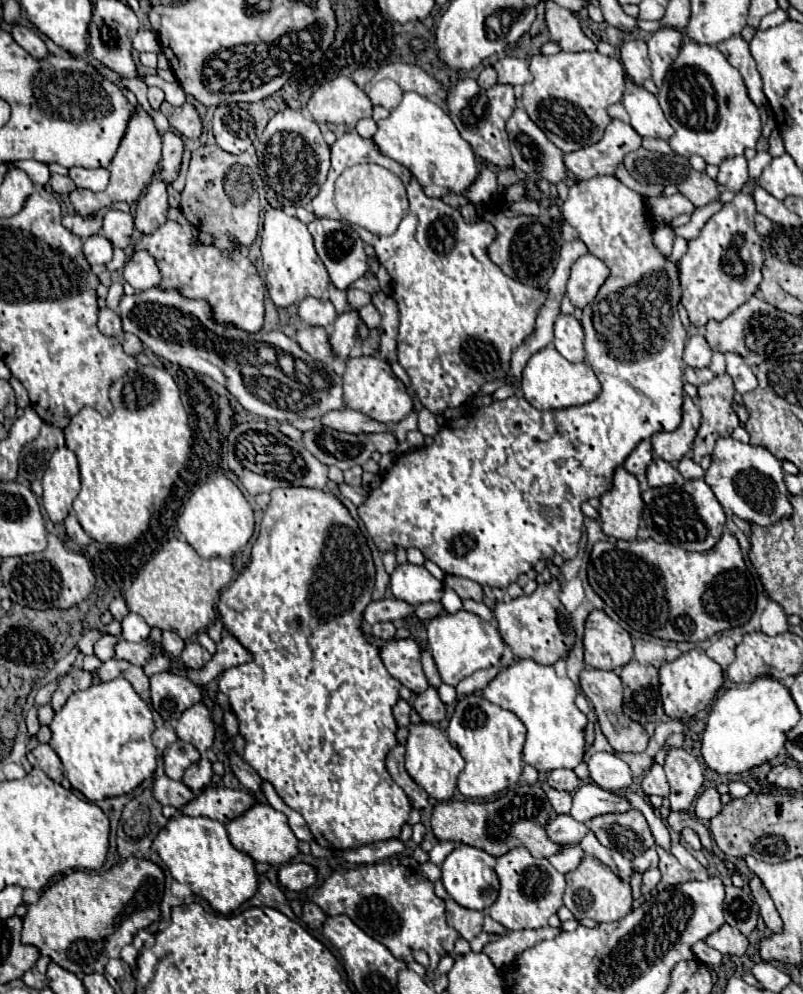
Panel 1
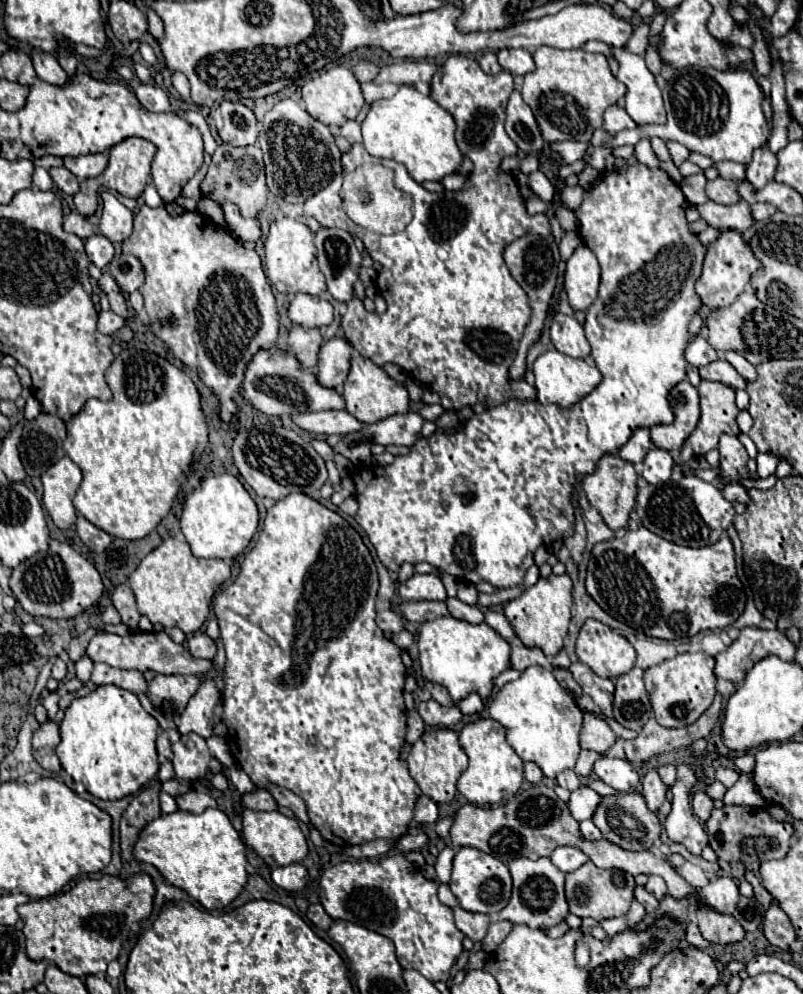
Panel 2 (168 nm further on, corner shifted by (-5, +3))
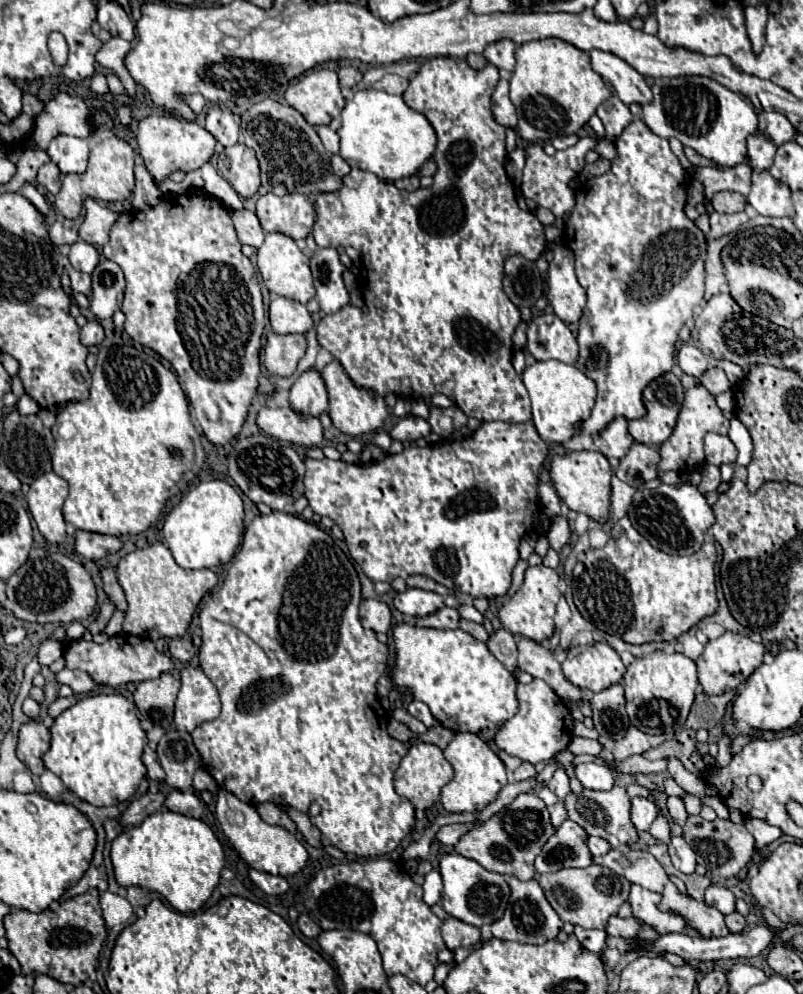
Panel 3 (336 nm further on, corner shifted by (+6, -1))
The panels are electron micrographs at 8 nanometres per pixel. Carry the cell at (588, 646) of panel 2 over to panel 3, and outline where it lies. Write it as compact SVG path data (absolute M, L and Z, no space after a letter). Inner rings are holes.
M595 642L589 648L577 652L571 650L561 664L565 678L587 692L601 692L617 682L625 674L625 666L619 654L603 642Z

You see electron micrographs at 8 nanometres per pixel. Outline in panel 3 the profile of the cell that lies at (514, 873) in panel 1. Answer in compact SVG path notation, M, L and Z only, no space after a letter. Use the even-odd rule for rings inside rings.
M505 876L507 884L511 886L511 898L509 898L509 908L505 910L505 916L501 920L497 920L497 924L491 926L493 936L499 940L511 940L511 942L519 942L519 944L545 944L547 940L555 940L557 934L563 930L563 922L557 916L557 912L551 908L551 904L545 900L537 880L519 880L515 876Z

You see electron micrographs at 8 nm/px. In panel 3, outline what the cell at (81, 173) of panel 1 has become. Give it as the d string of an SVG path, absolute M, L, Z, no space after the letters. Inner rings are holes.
M57 136L49 144L49 156L51 160L59 166L63 174L83 174L87 168L87 158L89 158L89 146L85 140L75 138L75 136Z

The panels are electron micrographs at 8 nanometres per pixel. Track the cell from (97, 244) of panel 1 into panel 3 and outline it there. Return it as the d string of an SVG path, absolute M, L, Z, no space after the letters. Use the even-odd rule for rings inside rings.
M77 240L77 242L71 246L69 262L71 262L71 266L73 266L75 270L91 274L93 268L97 266L97 260L99 260L99 254L97 254L97 250L95 250L91 244L87 244L87 242L83 242L83 240Z

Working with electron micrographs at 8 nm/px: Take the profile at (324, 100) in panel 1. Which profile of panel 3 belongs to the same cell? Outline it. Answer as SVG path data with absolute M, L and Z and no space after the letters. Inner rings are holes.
M313 68L297 78L297 82L285 90L285 100L313 126L329 124L345 106L339 78L327 68Z

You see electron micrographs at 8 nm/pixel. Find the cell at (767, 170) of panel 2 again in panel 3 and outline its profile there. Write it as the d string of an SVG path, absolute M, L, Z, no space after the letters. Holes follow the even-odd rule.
M755 132L749 136L747 140L747 156L749 156L749 164L751 168L771 168L773 158L775 158L775 142L763 134L763 132Z

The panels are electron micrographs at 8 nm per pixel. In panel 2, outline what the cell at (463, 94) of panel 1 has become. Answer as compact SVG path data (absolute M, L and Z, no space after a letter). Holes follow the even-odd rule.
M450 56L438 68L432 80L432 98L456 118L458 148L464 152L464 156L468 156L474 162L474 170L470 172L462 192L448 192L448 190L444 190L442 194L428 192L422 184L412 180L412 176L404 170L402 164L394 160L372 158L362 142L352 144L350 150L342 154L342 164L348 170L354 170L364 162L380 162L396 170L394 178L396 186L412 194L414 200L412 206L414 218L402 232L384 236L356 226L342 208L341 175L336 175L324 190L314 194L304 204L304 216L314 216L326 228L344 228L352 236L358 236L364 242L372 260L382 264L376 288L384 296L388 310L384 314L370 314L364 310L360 300L350 300L348 312L342 316L342 328L348 342L362 356L370 358L378 366L384 366L386 362L398 364L410 376L420 380L426 388L434 390L440 396L440 406L444 410L460 410L462 406L476 404L480 400L488 400L490 406L496 406L508 398L532 400L536 396L534 386L526 382L508 382L508 368L516 358L516 348L524 334L524 328L532 318L532 308L522 286L510 276L502 252L514 238L520 238L524 232L536 232L540 236L546 236L550 232L550 222L546 214L530 216L526 212L516 180L508 174L502 174L498 168L504 156L516 156L518 152L516 144L512 144L512 140L504 130L504 106L508 104L508 96L512 92L514 92L512 74L508 72L500 72L496 76L484 74L476 60L460 56Z

